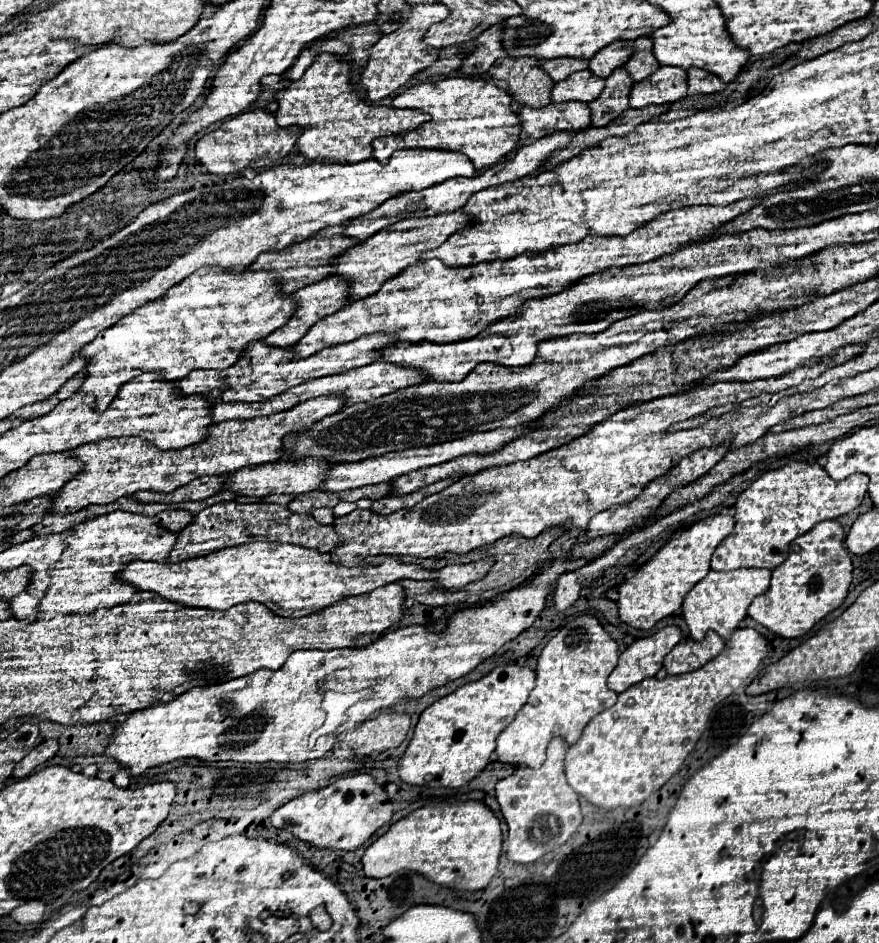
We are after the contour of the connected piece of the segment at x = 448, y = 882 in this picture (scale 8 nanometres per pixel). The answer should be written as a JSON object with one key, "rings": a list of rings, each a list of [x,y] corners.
{"rings":[[[446,800],[426,804],[396,821],[362,855],[366,877],[388,877],[394,871],[410,869],[426,879],[452,889],[484,889],[498,871],[502,851],[502,829],[496,815],[476,800]]]}

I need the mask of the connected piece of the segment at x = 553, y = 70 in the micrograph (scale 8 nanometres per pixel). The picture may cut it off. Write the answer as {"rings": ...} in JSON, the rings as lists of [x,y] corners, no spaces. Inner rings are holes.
{"rings":[[[550,59],[550,61],[540,61],[540,65],[554,81],[562,81],[568,75],[572,75],[580,69],[586,69],[588,61],[586,59]]]}

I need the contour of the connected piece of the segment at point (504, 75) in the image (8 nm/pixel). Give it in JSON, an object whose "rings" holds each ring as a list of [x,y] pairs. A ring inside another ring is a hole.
{"rings":[[[502,57],[488,69],[488,75],[502,81],[512,99],[524,107],[544,107],[550,103],[550,89],[554,81],[540,69],[538,59]]]}

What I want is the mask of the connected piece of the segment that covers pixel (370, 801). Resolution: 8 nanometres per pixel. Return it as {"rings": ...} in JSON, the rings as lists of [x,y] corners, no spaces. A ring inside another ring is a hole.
{"rings":[[[362,773],[342,777],[324,789],[308,791],[300,797],[294,797],[292,801],[276,809],[270,821],[274,827],[286,829],[294,837],[308,841],[316,847],[354,851],[360,845],[364,845],[364,841],[370,839],[370,835],[374,835],[382,825],[386,825],[392,819],[392,815],[394,805],[388,799],[384,787],[378,785],[372,775]]]}

